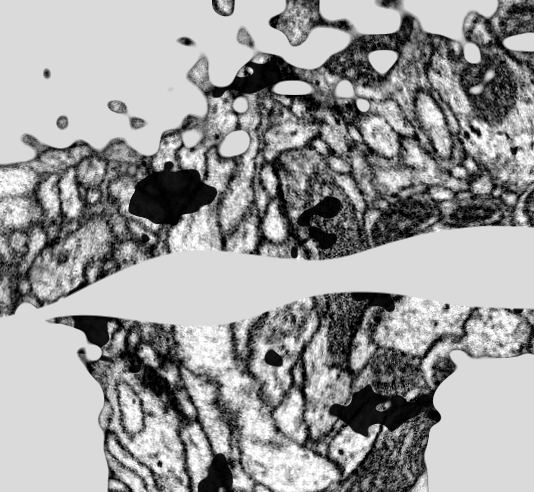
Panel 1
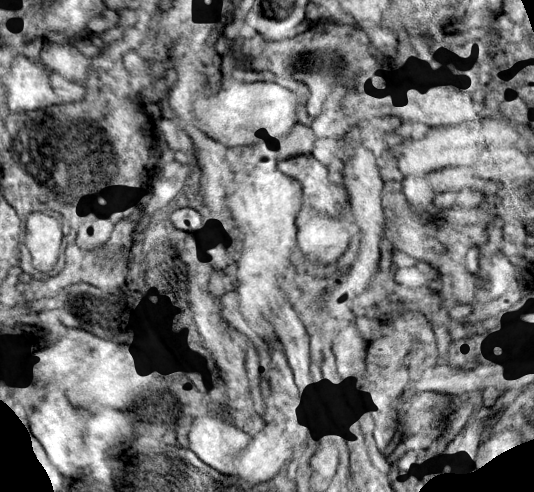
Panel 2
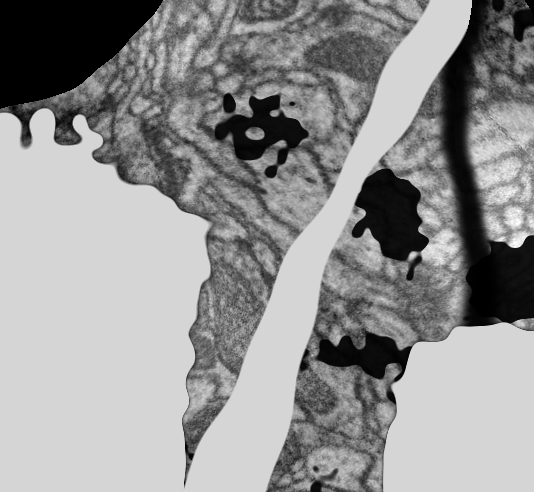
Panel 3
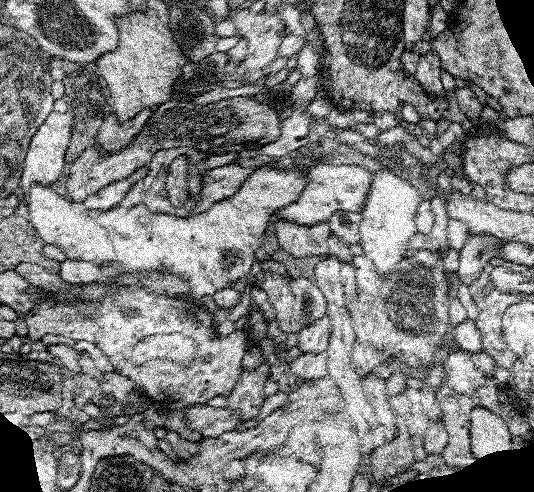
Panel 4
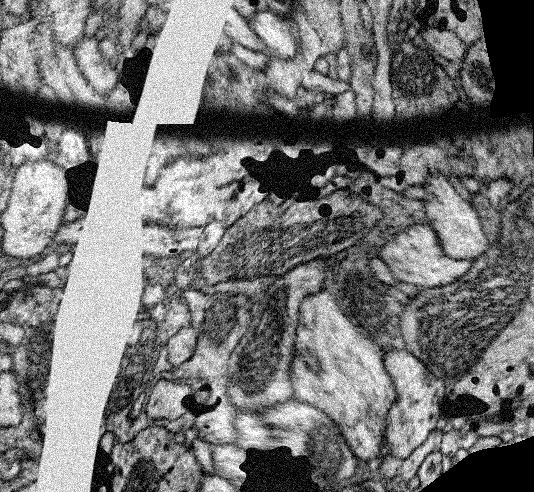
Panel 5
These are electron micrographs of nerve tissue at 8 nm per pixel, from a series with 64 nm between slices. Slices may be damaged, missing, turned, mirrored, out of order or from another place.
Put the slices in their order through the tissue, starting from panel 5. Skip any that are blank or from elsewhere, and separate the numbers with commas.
5, 2, 3, 1, 4

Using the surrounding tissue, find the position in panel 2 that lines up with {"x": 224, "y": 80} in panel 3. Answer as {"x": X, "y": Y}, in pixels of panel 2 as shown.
{"x": 229, "y": 73}

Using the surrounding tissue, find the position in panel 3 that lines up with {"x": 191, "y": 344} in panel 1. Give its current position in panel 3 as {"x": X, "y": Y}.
{"x": 437, "y": 301}

